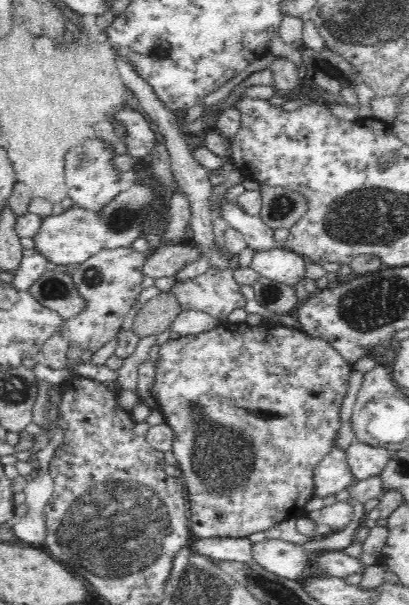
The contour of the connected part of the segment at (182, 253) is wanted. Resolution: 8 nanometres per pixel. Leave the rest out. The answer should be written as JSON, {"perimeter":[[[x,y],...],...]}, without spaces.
{"perimeter":[[[182,244],[160,245],[152,255],[145,259],[142,272],[154,280],[175,276],[184,265],[196,260],[196,256],[200,256],[200,250],[192,246]]]}

